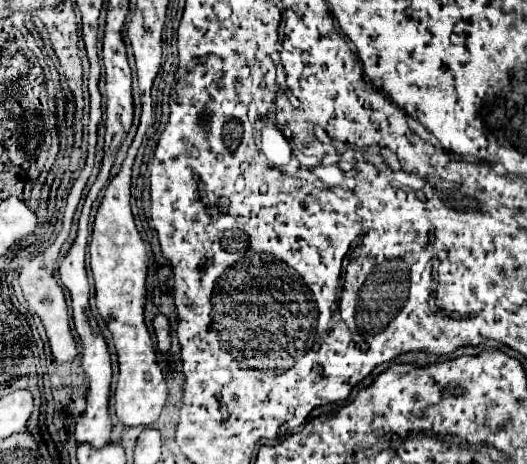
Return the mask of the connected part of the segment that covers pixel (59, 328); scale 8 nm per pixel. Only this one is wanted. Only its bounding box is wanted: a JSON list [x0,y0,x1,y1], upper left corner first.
[19,158,91,362]

